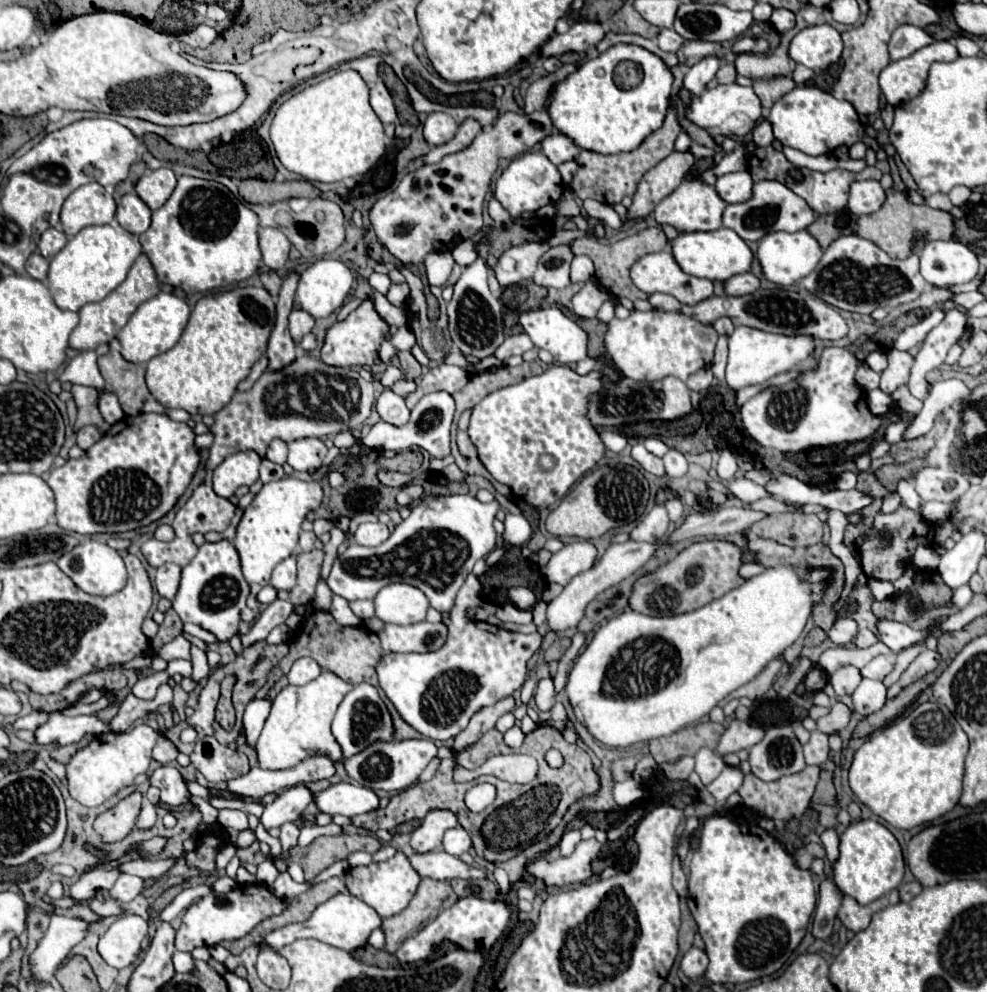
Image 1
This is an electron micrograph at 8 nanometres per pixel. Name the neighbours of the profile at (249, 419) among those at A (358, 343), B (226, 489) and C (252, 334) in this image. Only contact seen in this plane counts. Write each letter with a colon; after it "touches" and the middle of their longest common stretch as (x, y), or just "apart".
A: touches (337, 366)
B: touches (228, 456)
C: touches (226, 404)

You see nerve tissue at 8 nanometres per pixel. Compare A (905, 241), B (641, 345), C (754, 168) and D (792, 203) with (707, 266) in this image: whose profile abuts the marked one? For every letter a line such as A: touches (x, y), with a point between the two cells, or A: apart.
A: apart
B: apart
C: apart
D: touches (735, 232)

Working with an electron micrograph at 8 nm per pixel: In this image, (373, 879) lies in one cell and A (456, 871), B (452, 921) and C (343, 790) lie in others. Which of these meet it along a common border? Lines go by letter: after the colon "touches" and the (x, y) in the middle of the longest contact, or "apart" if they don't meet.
A: touches (413, 867)
B: apart
C: apart

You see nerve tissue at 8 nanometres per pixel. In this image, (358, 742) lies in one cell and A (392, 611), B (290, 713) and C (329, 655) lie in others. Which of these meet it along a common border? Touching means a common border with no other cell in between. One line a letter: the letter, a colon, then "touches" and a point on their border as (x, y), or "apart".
A: apart
B: touches (332, 722)
C: touches (365, 682)

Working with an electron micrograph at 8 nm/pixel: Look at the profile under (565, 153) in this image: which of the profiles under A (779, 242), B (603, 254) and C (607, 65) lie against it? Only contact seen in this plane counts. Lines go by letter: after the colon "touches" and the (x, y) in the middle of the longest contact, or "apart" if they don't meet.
A: apart
B: apart
C: touches (569, 138)

